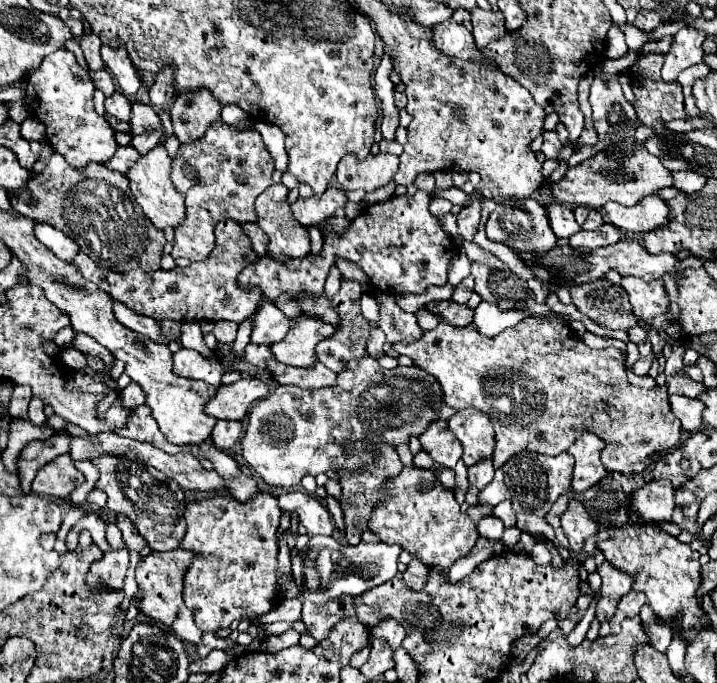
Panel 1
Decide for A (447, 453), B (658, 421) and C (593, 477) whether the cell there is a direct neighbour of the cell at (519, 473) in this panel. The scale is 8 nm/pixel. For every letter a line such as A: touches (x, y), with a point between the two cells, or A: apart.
A: apart
B: touches (532, 453)
C: touches (573, 468)

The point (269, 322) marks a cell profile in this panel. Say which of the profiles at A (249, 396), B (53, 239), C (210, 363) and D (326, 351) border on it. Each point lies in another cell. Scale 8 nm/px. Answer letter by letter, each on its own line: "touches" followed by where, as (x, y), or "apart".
A: apart
B: touches (256, 308)
C: apart
D: apart

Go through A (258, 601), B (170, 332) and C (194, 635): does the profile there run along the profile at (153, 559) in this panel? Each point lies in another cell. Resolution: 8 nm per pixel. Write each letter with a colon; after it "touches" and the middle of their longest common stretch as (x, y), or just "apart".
A: touches (187, 570)
B: apart
C: touches (178, 614)

